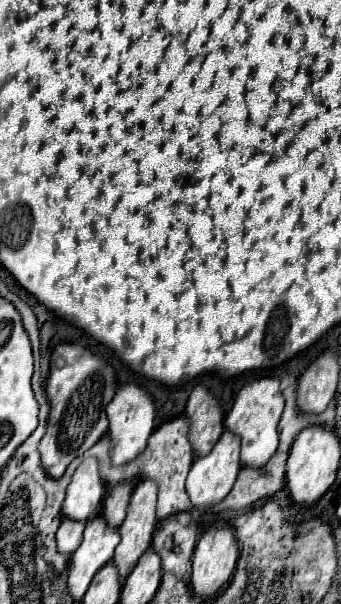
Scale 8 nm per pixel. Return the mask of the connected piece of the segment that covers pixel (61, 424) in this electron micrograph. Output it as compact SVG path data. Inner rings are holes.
M58 343L50 357L50 375L46 381L46 395L50 401L50 417L46 435L40 441L42 469L60 479L72 459L88 451L106 431L108 417L106 405L114 397L118 387L114 367L100 355L78 343Z

